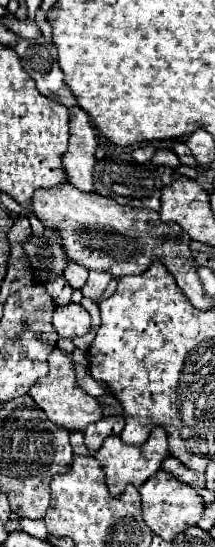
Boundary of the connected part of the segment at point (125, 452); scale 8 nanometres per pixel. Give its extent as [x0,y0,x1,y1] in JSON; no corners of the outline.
[94,425,170,495]

